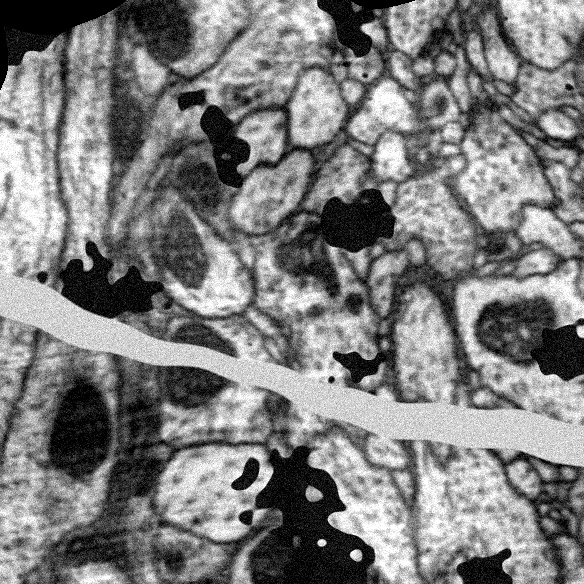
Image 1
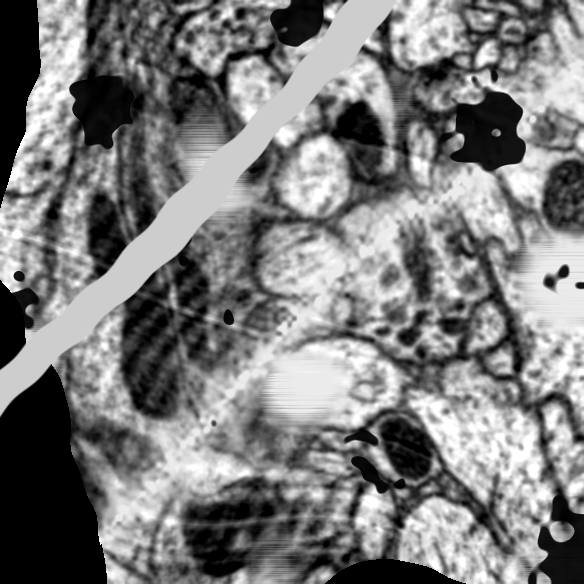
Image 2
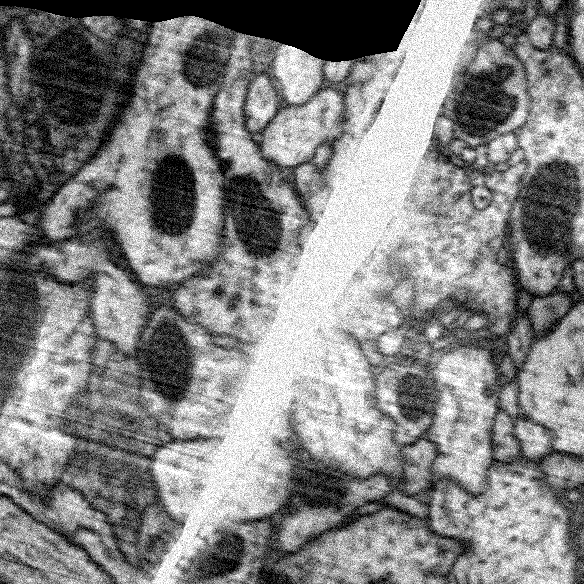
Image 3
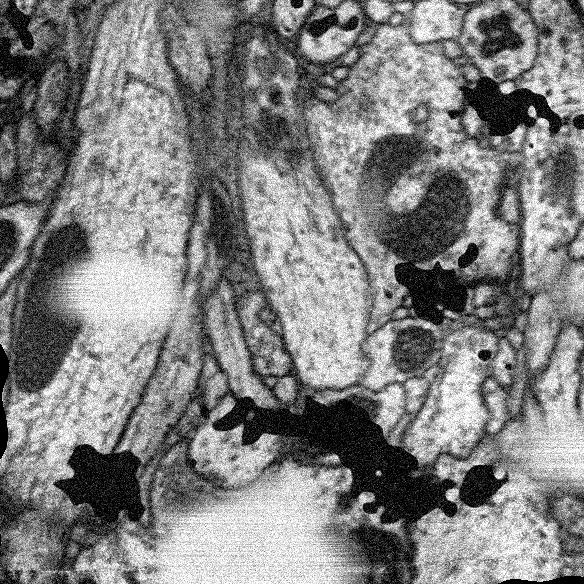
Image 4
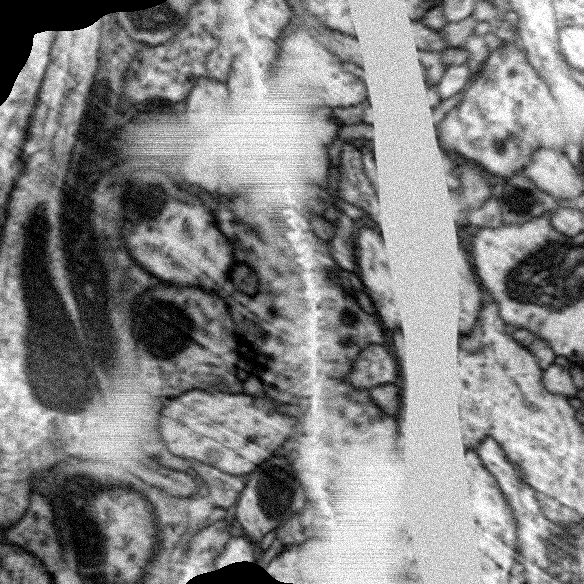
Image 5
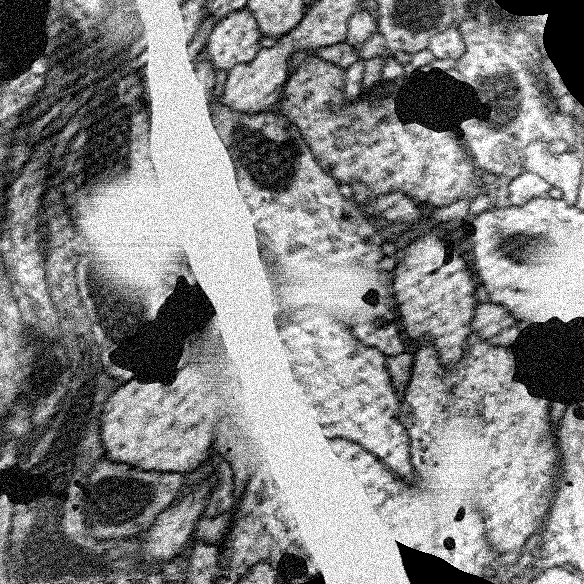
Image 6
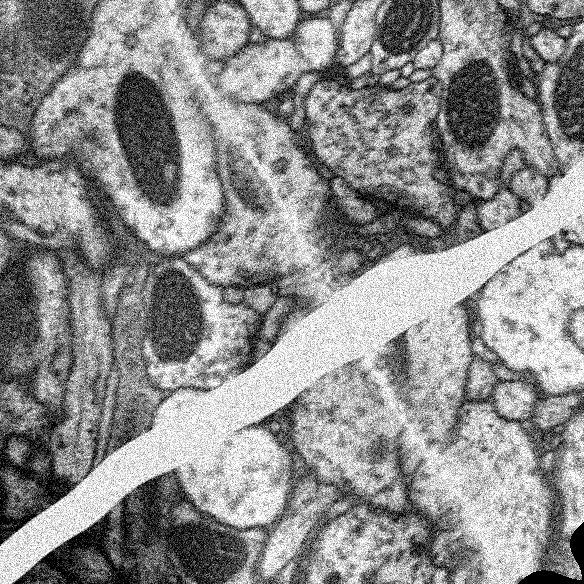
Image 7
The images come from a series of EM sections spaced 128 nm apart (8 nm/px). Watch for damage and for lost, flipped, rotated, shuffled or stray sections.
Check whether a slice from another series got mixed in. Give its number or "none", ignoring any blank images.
none

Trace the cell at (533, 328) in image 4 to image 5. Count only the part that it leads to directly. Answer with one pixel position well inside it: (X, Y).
(573, 222)

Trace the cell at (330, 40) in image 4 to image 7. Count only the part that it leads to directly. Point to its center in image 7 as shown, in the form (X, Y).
(264, 71)

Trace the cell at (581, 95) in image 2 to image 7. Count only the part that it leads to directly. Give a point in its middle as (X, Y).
(529, 185)

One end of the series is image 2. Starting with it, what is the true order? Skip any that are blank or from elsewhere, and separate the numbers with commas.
2, 5, 1, 6, 7, 3, 4

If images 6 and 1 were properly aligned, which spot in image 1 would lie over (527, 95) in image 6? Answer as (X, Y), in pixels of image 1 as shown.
(528, 170)

